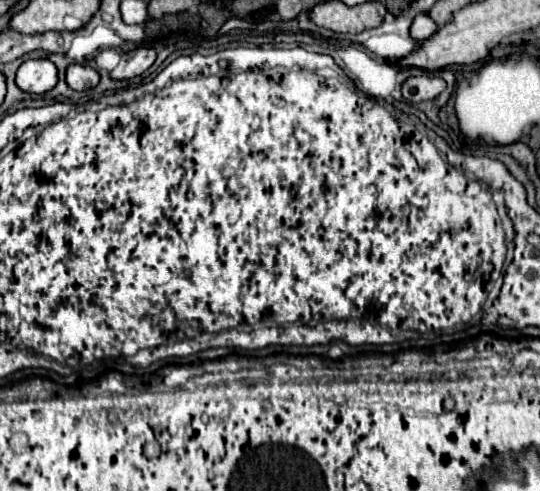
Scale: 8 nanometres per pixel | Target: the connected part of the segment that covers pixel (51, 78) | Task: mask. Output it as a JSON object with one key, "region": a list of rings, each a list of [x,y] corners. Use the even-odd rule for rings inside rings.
{"region":[[[30,59],[20,65],[16,83],[22,91],[46,93],[58,83],[58,69],[50,59]]]}

